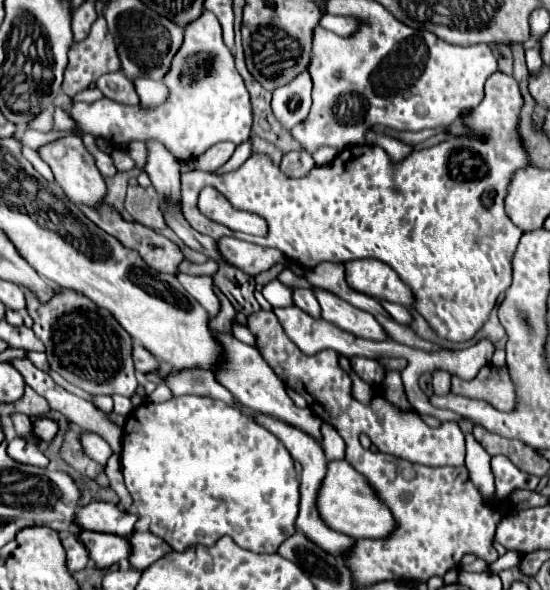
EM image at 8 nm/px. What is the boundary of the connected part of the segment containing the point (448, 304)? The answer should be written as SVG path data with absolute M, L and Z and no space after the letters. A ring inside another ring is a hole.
M497 71L486 81L486 95L482 103L474 109L472 115L462 117L464 123L468 123L474 131L488 133L488 141L450 139L430 149L412 153L398 165L392 165L386 151L378 145L352 145L342 149L334 161L326 165L316 165L302 179L286 177L268 155L256 153L244 165L230 173L184 173L182 213L184 219L202 235L212 237L214 241L226 235L230 237L232 231L228 227L206 219L198 211L196 203L200 189L212 185L220 193L224 193L236 209L256 213L266 219L266 237L252 237L242 233L242 241L262 247L274 247L294 263L304 265L304 269L314 269L318 263L324 261L346 263L355 259L378 259L390 265L412 289L416 297L414 307L440 337L448 341L468 341L488 321L498 295L504 293L512 283L512 255L522 237L522 231L508 219L504 211L504 197L512 173L528 163L516 135L520 107L522 95L518 83L513 76Z

